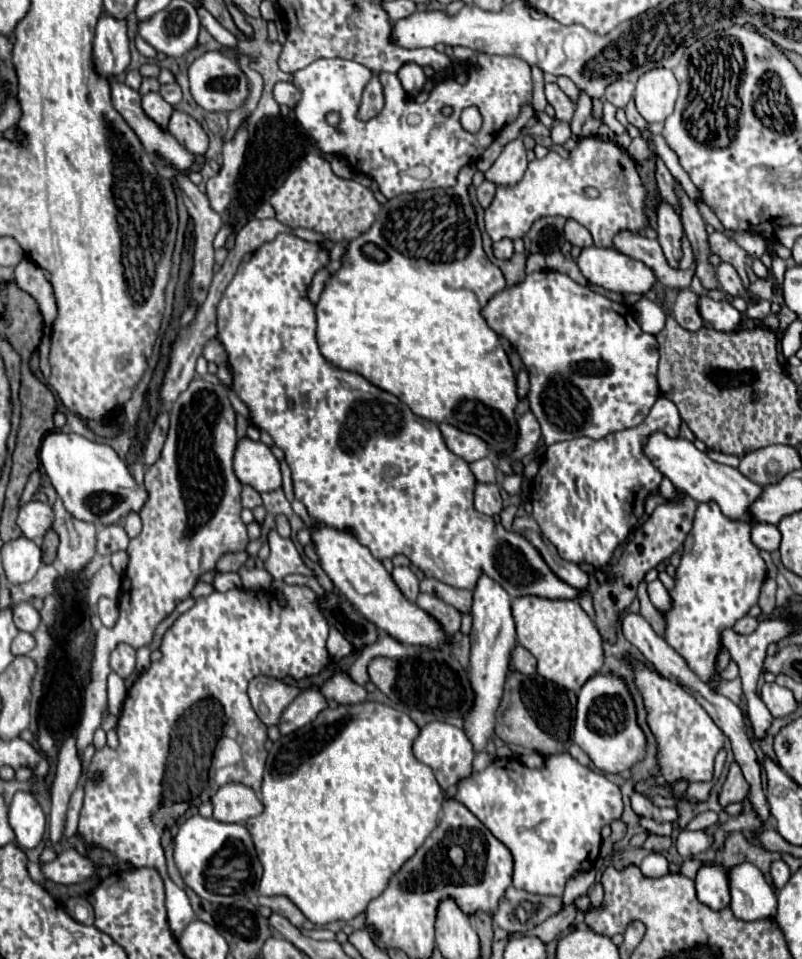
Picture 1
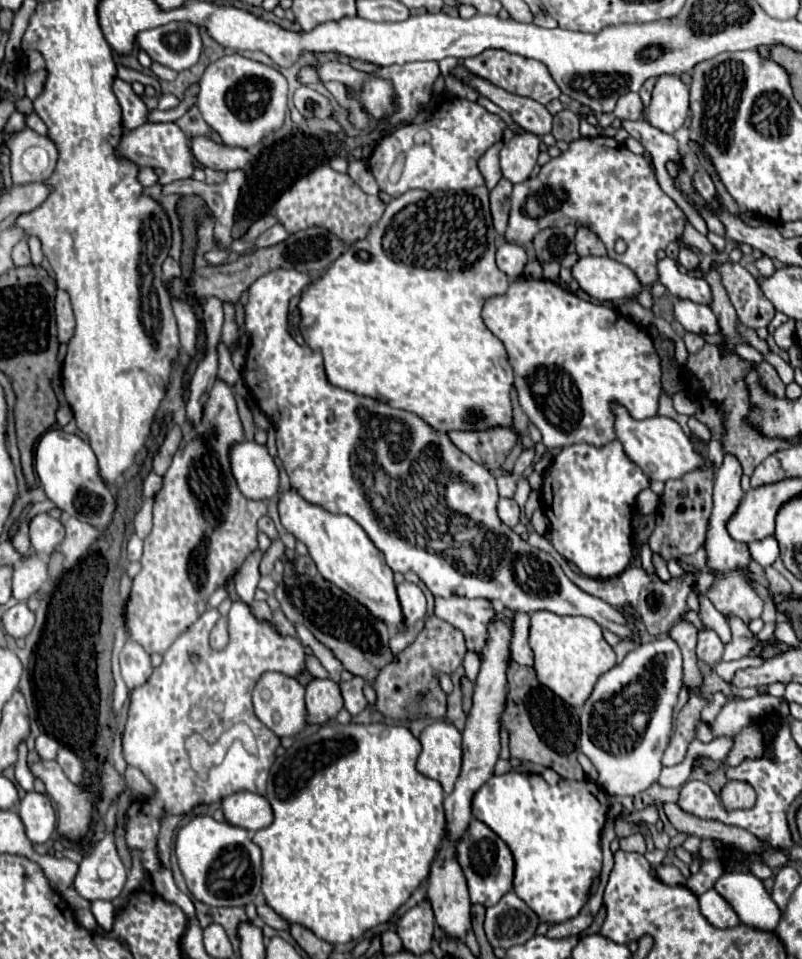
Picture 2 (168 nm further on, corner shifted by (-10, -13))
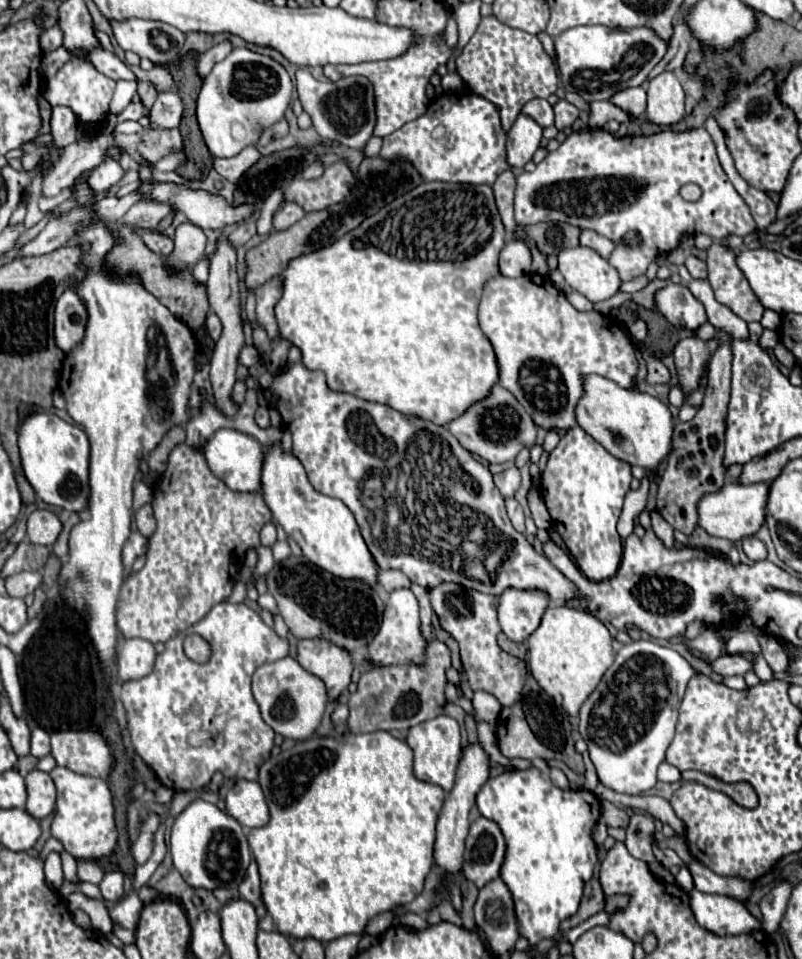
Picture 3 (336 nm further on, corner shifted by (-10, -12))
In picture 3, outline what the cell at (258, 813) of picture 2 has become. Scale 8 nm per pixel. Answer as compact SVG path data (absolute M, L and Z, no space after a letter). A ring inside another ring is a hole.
M241 779L225 795L227 813L235 817L243 827L263 827L269 823L269 809L265 795L255 781Z

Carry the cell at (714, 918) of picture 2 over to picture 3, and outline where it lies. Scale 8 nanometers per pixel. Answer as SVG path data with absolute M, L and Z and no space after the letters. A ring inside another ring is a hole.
M691 891L691 909L697 923L717 935L749 933L761 927L747 907L731 897Z

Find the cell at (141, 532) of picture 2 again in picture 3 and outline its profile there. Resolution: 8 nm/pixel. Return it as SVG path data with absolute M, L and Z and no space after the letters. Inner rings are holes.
M143 505L137 513L135 513L135 523L137 523L137 529L143 537L149 537L153 535L155 531L155 517L153 517L153 509L151 505Z

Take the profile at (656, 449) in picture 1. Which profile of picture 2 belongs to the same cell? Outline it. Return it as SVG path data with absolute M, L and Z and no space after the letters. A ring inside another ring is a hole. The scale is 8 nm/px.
M611 402L611 410L615 416L615 434L617 440L623 444L623 450L627 454L627 458L631 462L635 462L649 478L653 480L677 480L683 474L691 472L697 466L703 466L703 458L695 452L689 436L681 430L681 426L667 416L655 414L653 418L645 418L645 420L635 420L629 410L625 410L625 406ZM653 474L653 476L651 476Z

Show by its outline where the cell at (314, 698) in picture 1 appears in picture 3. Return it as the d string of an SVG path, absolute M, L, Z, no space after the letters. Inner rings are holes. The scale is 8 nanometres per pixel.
M313 639L313 641L299 641L299 655L297 661L301 667L319 677L325 683L327 699L333 703L339 699L343 691L347 691L351 683L351 655L345 649L337 649L329 645L329 641Z

